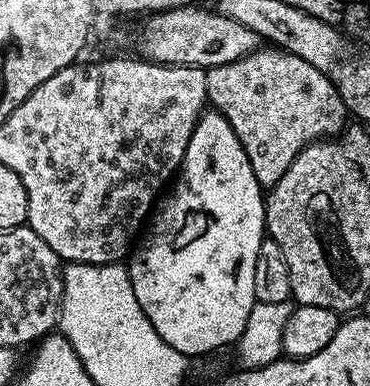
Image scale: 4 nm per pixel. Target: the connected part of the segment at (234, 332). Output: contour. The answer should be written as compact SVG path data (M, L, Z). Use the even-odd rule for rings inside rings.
M213 110L203 111L196 130L192 130L192 138L188 142L188 150L182 160L180 176L186 179L186 192L176 193L162 209L159 207L153 213L144 235L137 241L133 251L129 253L128 267L132 290L136 290L136 302L140 302L140 310L144 310L144 314L148 314L148 322L152 322L152 326L156 326L156 334L160 334L160 338L164 338L164 342L168 342L168 346L180 350L180 354L184 354L187 358L194 358L194 356L206 356L209 352L224 347L225 344L233 345L240 338L240 334L248 322L248 314L254 309L256 303L254 299L256 254L260 254L260 246L267 235L266 202L264 189L261 184L256 182L256 174L252 174L252 162L248 162L248 154L244 154L244 146L240 146L240 138L236 138L230 123L219 112Z

